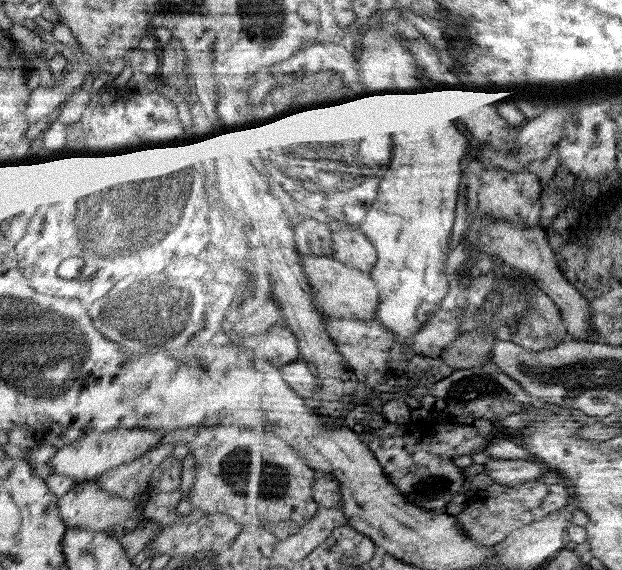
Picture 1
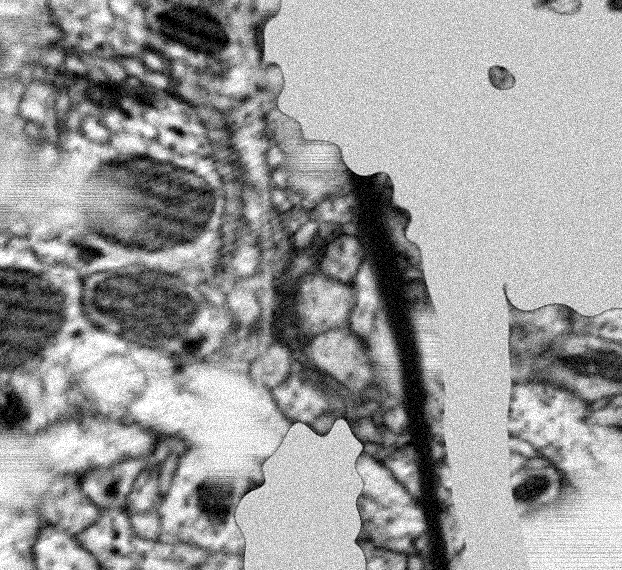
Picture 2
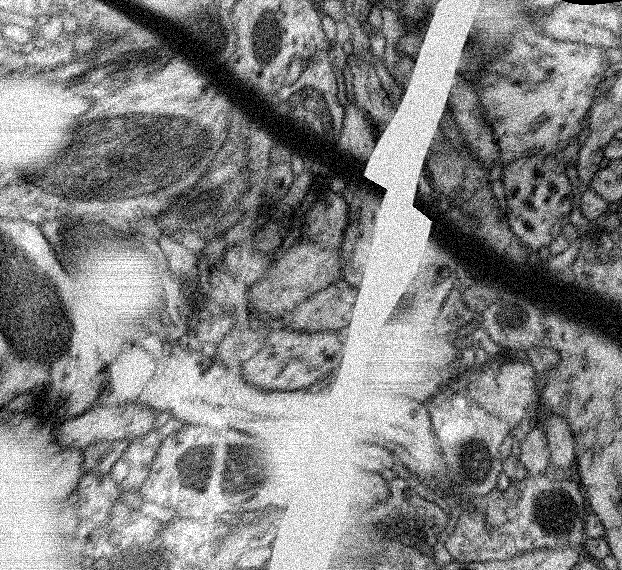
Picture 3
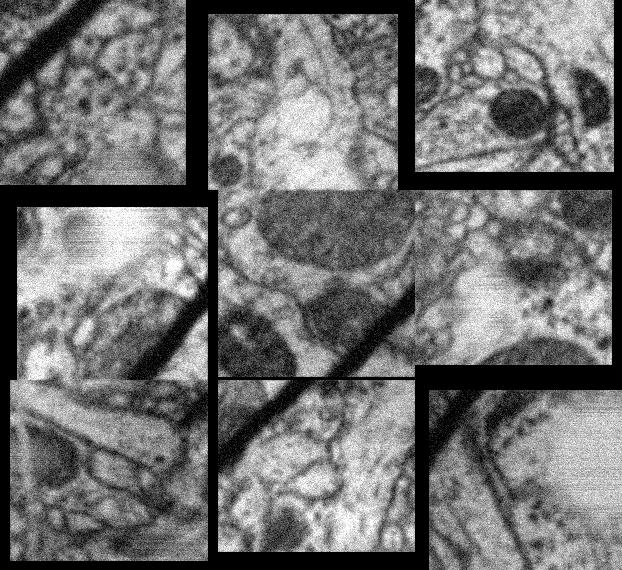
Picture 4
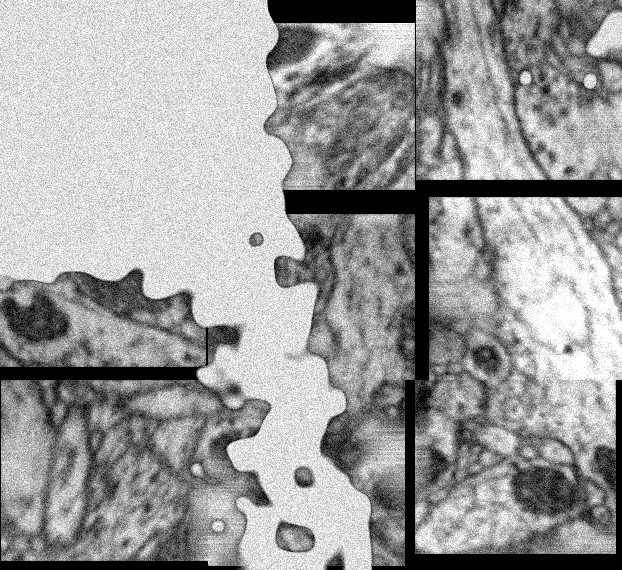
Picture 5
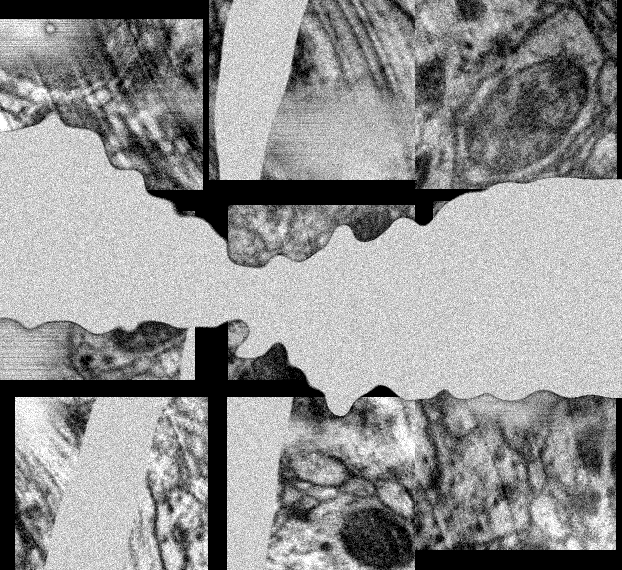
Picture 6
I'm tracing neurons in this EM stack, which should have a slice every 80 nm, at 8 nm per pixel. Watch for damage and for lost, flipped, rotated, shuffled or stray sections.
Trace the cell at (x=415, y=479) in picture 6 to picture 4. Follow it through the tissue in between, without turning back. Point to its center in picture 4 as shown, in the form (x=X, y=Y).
(x=15, y=112)

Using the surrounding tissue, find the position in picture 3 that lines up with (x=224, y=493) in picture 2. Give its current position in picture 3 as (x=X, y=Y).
(x=203, y=462)

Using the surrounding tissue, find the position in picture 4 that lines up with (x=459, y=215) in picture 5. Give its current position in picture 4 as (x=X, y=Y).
(x=234, y=27)

